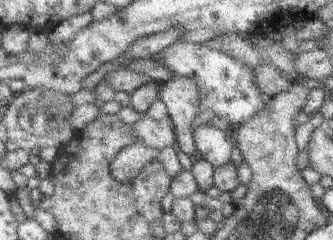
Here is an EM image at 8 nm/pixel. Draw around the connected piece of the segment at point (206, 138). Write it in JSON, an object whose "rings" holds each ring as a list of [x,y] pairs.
{"rings":[[[217,122],[199,127],[194,132],[196,148],[202,153],[203,159],[208,161],[214,169],[231,163],[233,148],[237,146],[233,146],[227,137],[224,126]]]}

